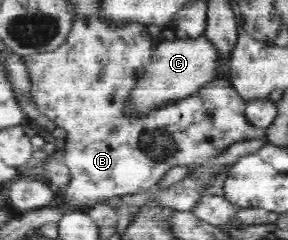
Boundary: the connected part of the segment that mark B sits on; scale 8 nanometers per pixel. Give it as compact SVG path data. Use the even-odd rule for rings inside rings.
M84 18L73 20L71 29L69 29L69 35L67 35L65 43L61 47L49 53L33 54L23 59L27 71L27 78L29 78L30 97L32 97L36 107L41 111L43 117L47 117L49 121L55 123L56 127L61 127L61 129L65 129L67 132L65 140L67 141L68 151L63 162L71 171L71 174L73 174L73 179L71 179L69 187L60 193L62 197L59 200L59 213L62 213L62 217L67 217L69 213L88 214L97 205L111 206L113 201L123 199L123 197L143 195L143 193L153 190L157 183L173 167L187 166L191 173L201 162L217 156L217 153L223 153L230 145L236 144L237 142L260 140L269 143L267 141L266 130L255 129L253 126L247 124L245 114L243 114L246 103L237 96L235 88L227 88L225 84L214 83L214 81L208 83L203 91L191 99L181 100L180 103L173 104L171 107L161 108L160 111L153 112L148 119L127 120L126 117L125 119L121 119L121 105L123 105L129 93L133 91L134 85L137 85L137 80L142 73L141 61L147 61L149 53L151 53L151 41L147 39L147 45L145 45L145 39L141 39L141 27L127 27L123 31L115 32L109 31L109 28L102 27L101 23L98 23L98 19L89 20Z

